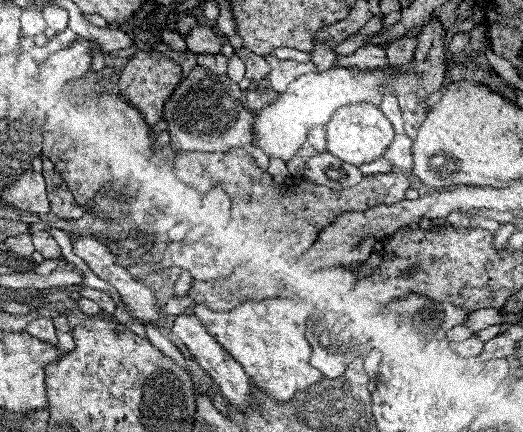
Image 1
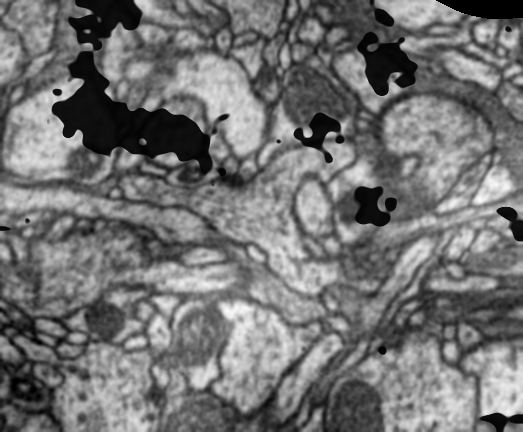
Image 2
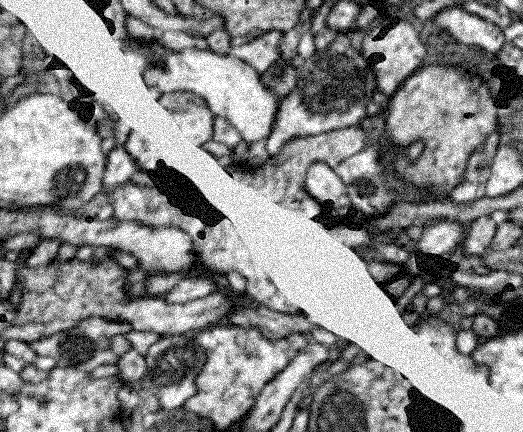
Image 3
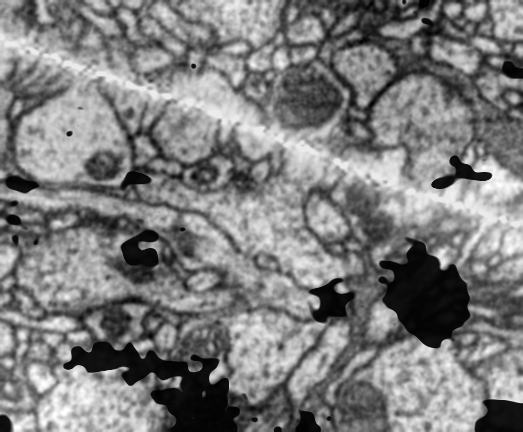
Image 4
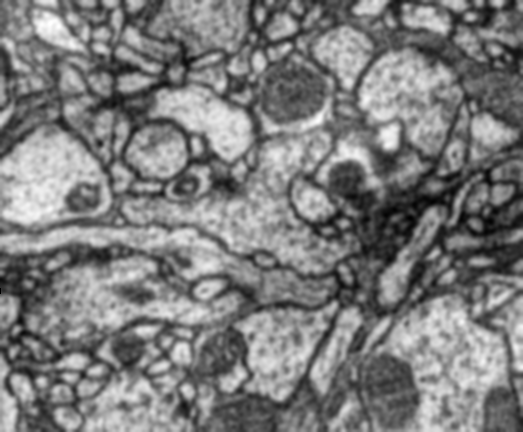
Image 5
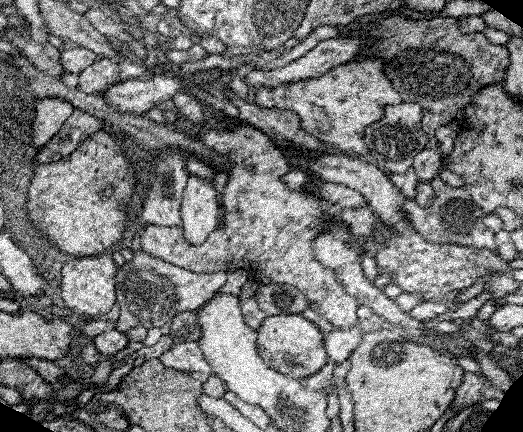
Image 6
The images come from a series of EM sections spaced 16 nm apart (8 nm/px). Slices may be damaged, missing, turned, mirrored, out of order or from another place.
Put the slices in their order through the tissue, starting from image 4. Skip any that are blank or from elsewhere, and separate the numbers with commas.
4, 5, 1, 2, 3, 6

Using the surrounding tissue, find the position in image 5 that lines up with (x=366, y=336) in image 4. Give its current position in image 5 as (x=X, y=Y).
(x=377, y=310)

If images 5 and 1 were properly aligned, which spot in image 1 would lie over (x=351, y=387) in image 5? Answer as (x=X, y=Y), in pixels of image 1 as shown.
(x=201, y=396)

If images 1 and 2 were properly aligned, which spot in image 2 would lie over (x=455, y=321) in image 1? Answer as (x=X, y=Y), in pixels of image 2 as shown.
(x=77, y=326)

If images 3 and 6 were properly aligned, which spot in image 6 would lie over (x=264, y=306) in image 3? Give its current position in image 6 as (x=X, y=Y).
(x=278, y=145)

